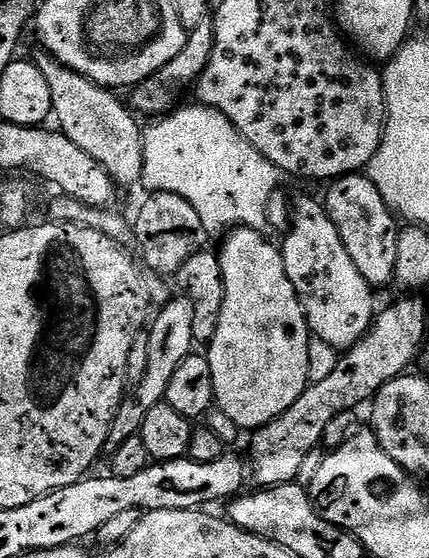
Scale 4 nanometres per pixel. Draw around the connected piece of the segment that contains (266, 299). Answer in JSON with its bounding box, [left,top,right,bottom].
[206,228,310,430]

